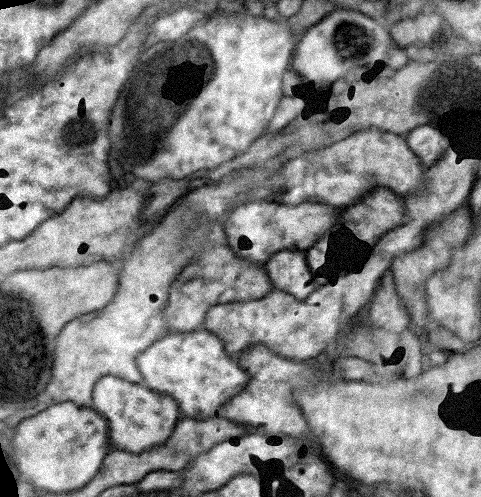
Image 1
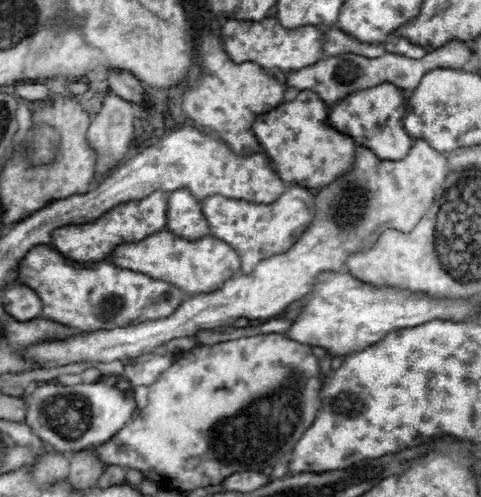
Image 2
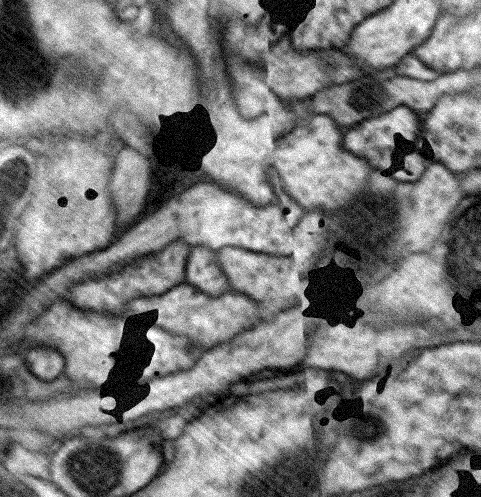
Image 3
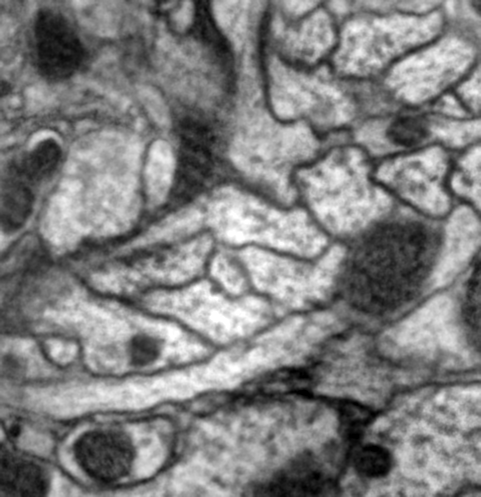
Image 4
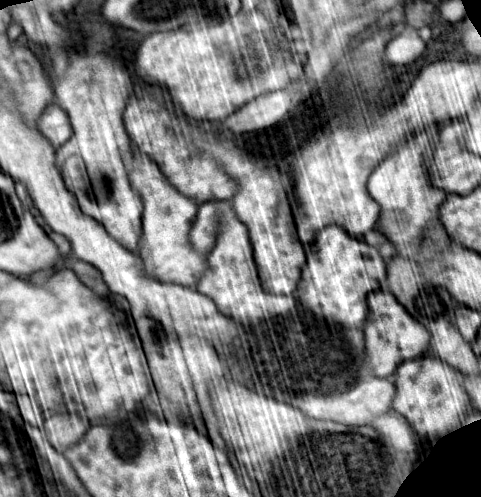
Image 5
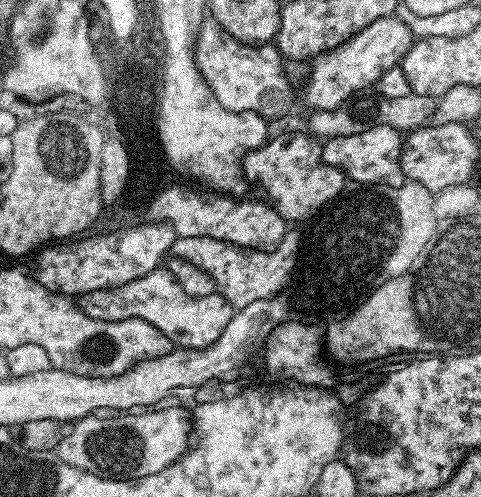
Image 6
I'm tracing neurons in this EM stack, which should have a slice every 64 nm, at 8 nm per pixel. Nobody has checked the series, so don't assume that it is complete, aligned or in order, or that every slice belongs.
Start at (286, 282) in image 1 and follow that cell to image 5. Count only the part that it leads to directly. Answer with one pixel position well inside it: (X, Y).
(203, 235)

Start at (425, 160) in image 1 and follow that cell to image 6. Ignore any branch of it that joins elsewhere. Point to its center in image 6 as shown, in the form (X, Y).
(25, 359)

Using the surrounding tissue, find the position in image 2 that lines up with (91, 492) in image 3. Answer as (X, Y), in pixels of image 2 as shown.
(64, 436)

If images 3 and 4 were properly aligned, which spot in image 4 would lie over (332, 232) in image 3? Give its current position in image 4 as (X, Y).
(357, 263)

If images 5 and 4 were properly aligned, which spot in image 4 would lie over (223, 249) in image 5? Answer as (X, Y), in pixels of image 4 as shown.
(256, 275)

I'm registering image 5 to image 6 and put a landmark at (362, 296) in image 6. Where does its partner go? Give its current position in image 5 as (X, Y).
(265, 392)

